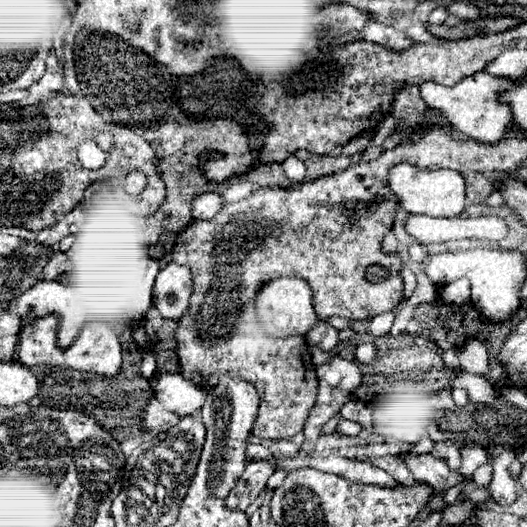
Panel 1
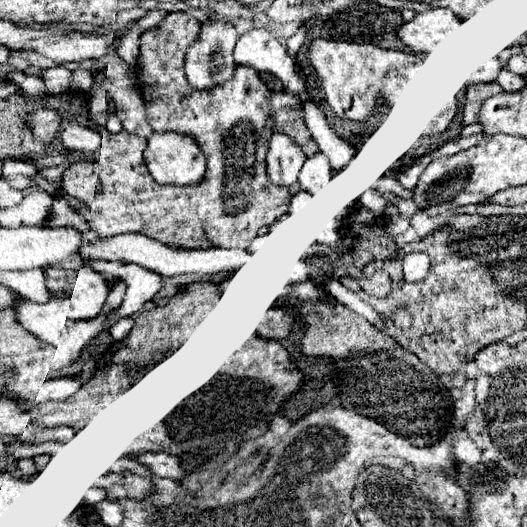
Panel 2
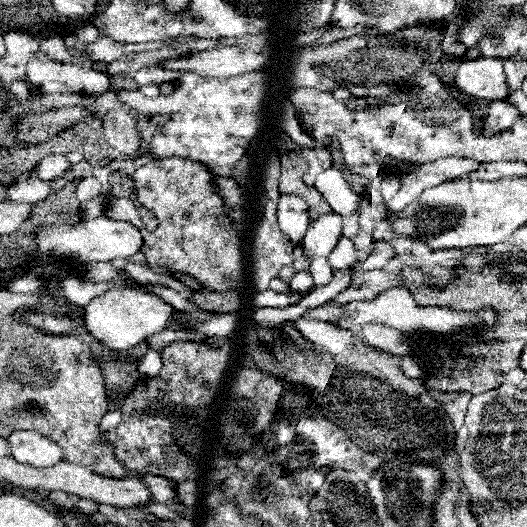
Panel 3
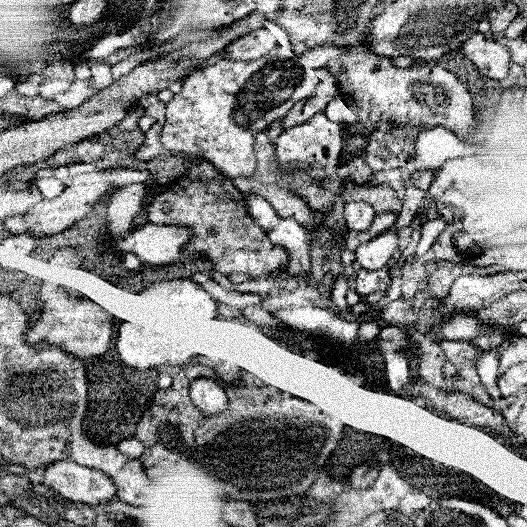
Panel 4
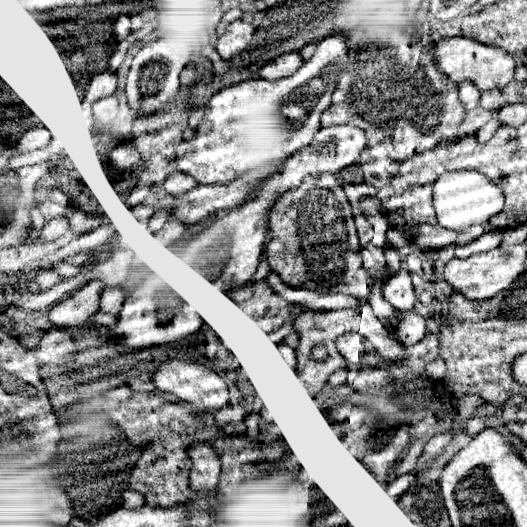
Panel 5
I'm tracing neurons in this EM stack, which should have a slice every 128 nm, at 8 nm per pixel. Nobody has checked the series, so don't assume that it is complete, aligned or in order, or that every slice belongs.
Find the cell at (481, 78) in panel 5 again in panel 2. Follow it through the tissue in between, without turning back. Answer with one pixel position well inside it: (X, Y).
(438, 32)

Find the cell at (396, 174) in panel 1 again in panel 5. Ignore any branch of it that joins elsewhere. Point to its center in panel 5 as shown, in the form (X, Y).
(198, 384)

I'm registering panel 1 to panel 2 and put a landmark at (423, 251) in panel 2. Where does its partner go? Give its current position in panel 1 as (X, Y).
(68, 198)

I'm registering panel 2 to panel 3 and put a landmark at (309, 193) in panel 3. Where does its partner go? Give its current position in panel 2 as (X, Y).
(297, 140)

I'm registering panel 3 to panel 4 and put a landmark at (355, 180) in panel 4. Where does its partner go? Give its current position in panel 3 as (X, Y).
(285, 182)

